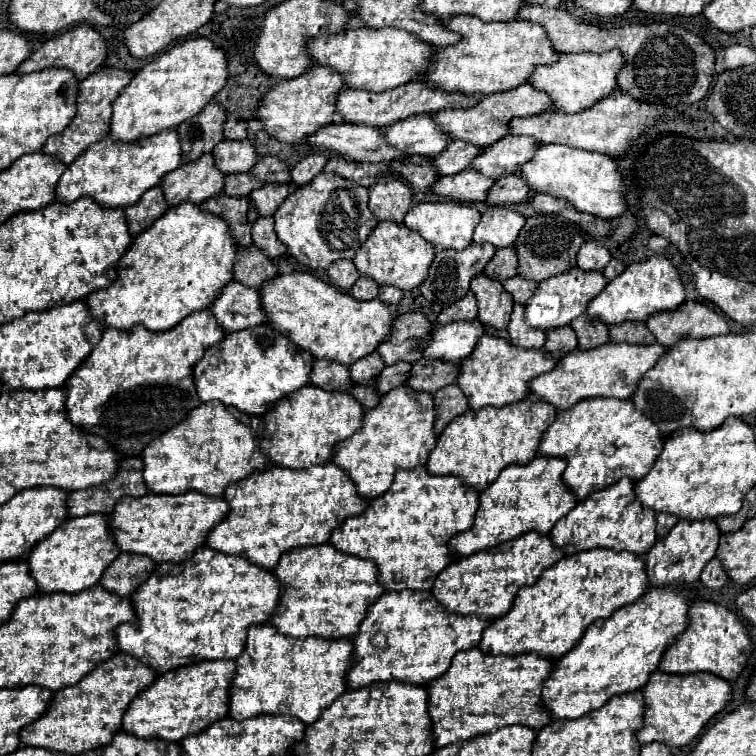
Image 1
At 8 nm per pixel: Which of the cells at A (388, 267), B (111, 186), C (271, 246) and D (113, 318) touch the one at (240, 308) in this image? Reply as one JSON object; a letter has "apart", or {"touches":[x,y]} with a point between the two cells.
{"A":"apart","B":"apart","C":"apart","D":{"touches":[219,293]}}

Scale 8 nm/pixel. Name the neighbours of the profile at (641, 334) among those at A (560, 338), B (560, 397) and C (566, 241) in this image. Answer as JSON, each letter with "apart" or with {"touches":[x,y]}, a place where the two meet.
{"A":"apart","B":{"touches":[633,343]},"C":"apart"}

